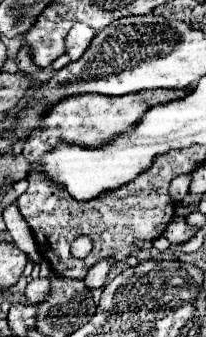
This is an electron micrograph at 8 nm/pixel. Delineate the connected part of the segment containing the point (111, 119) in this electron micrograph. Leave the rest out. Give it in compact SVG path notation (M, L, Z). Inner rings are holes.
M150 89L150 91L138 91L138 93L128 93L122 97L110 97L110 95L94 95L94 93L84 93L84 95L72 95L62 101L58 101L42 119L42 127L36 127L26 145L22 155L26 159L40 159L50 147L56 147L58 143L78 143L86 147L100 147L102 143L108 143L114 139L114 135L120 135L120 131L128 131L134 127L134 121L138 121L148 107L154 103L166 103L172 99L182 99L188 89Z

